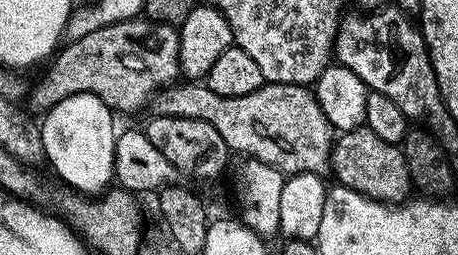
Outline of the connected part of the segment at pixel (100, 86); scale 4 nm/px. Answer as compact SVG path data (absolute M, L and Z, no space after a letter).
M139 16L123 22L113 22L104 28L96 28L96 32L88 32L88 36L80 36L80 40L75 42L67 41L53 55L49 66L50 71L39 80L38 87L35 90L33 87L28 94L31 106L29 109L35 115L47 114L54 105L59 104L60 100L64 100L68 96L75 96L77 93L91 93L92 96L98 96L104 104L110 106L112 111L123 110L124 113L130 114L133 110L140 109L141 106L149 107L159 92L179 81L182 74L180 40L175 27Z

